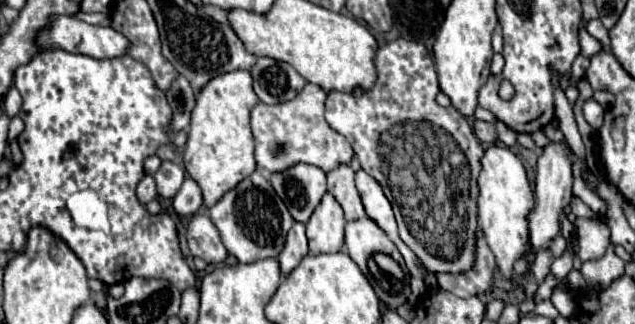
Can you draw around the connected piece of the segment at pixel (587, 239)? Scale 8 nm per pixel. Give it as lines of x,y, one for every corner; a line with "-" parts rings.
597,217
597,220
575,220
575,238
579,240
579,258
581,262
601,258
609,246
609,226

